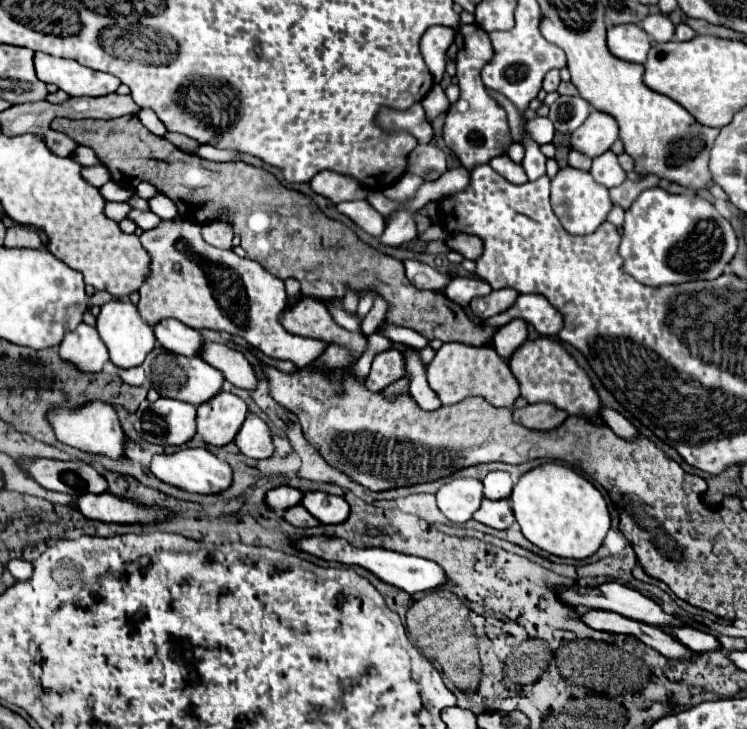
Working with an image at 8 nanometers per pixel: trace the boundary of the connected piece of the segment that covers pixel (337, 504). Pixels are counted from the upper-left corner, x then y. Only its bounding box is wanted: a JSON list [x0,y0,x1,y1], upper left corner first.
[301,492,349,524]

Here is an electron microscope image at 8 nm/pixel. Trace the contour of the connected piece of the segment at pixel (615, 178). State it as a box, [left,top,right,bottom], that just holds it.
[591,150,625,188]

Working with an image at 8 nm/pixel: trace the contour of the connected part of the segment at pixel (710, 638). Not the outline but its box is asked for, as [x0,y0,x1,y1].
[663,626,721,652]

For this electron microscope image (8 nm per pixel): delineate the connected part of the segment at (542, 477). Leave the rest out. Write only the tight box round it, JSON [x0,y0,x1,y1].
[511,462,611,560]

